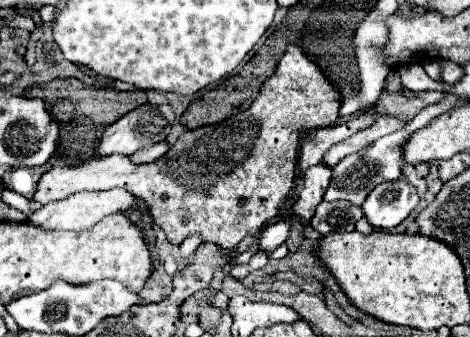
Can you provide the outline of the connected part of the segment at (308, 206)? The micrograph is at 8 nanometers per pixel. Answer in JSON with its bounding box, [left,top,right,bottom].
[293,162,331,220]

